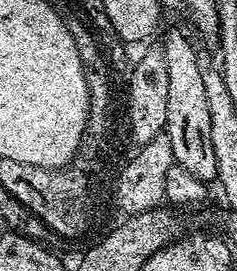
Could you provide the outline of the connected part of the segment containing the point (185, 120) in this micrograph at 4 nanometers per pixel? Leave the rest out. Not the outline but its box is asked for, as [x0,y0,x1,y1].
[159,30,217,183]

